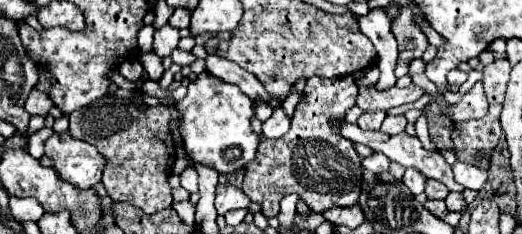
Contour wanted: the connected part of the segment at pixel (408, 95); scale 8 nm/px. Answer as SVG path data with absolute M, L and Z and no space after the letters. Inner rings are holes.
M414 83L410 87L406 87L406 89L392 87L388 91L376 91L374 87L360 87L356 105L362 111L388 111L392 107L398 107L398 105L404 105L404 103L412 103L412 101L420 99L424 93L426 91L416 87Z

